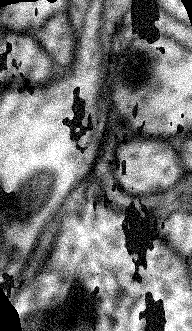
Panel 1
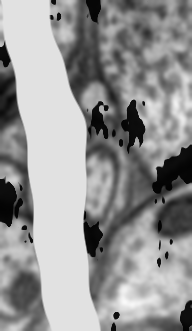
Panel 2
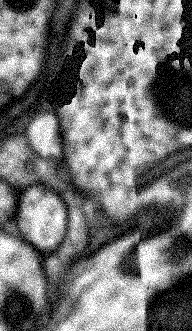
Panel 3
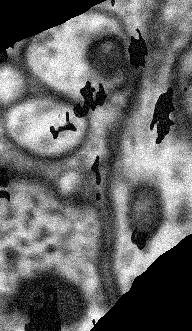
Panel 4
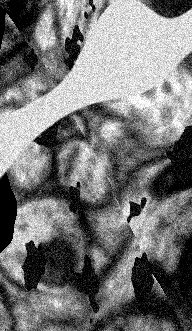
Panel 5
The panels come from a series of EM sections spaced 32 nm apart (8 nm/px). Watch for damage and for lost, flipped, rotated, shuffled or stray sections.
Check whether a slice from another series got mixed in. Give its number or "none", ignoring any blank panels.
none

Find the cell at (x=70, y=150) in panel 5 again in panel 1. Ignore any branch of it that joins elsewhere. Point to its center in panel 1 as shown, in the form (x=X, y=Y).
(x=144, y=165)

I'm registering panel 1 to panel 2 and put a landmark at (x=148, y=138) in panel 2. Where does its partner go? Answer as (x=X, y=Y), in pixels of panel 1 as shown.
(x=112, y=233)

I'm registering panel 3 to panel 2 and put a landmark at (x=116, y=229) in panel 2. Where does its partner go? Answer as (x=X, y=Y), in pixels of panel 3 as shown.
(x=71, y=265)

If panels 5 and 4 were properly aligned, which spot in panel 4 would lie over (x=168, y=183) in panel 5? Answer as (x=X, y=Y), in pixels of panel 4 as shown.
(x=146, y=203)

